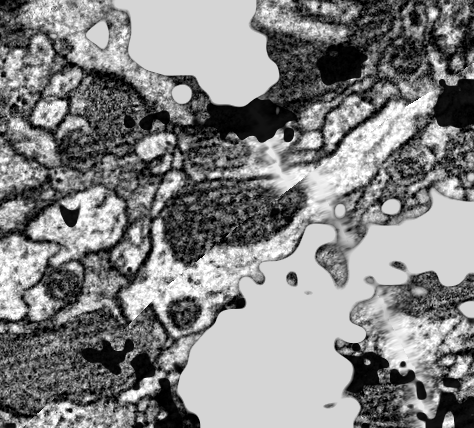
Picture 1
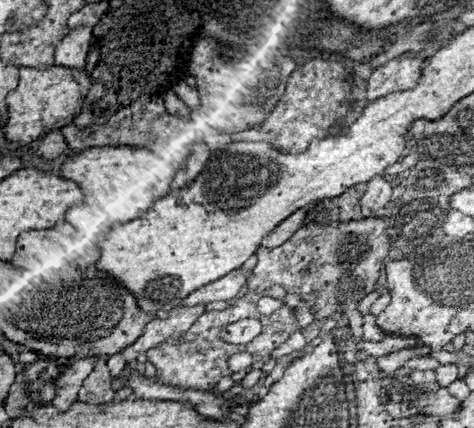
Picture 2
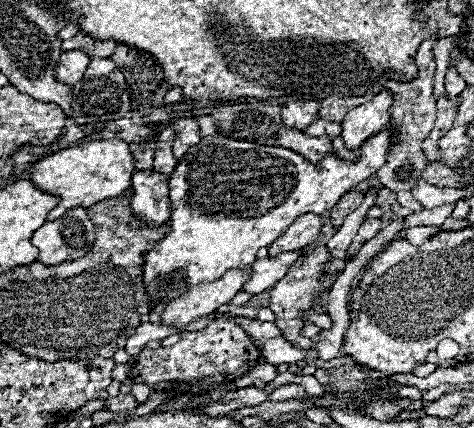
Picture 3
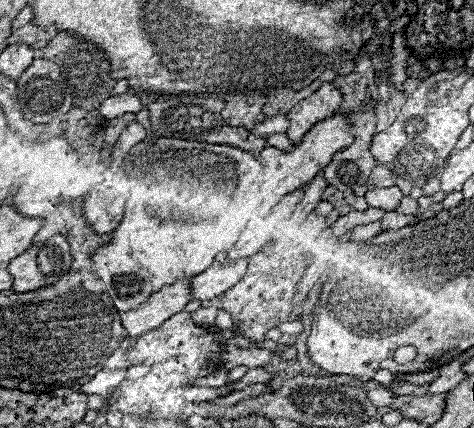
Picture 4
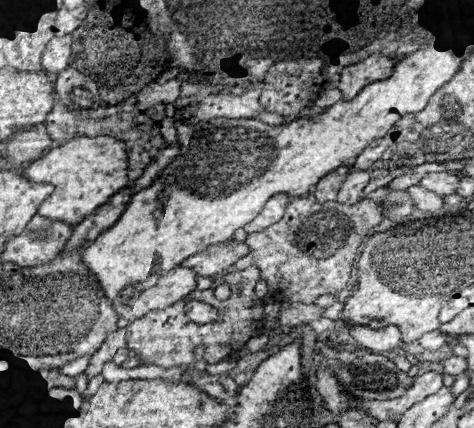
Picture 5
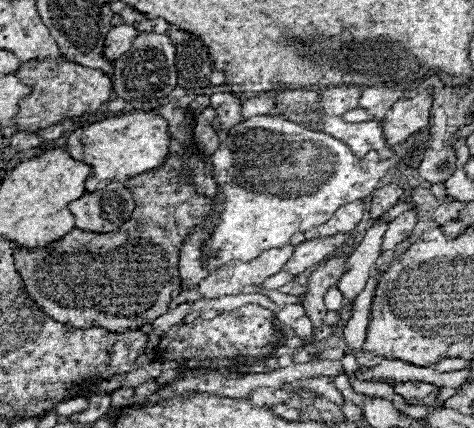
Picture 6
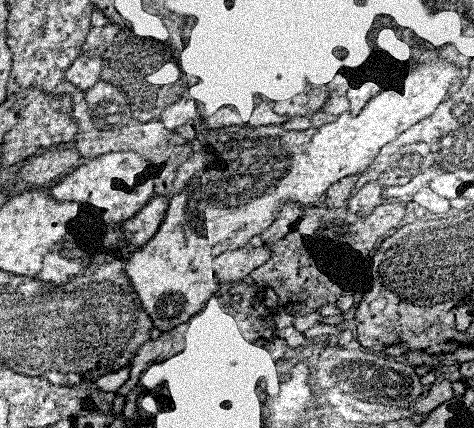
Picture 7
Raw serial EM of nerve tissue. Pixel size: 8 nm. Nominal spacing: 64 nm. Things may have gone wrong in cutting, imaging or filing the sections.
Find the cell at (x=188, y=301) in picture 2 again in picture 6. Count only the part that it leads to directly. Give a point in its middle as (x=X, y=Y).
(x=308, y=254)

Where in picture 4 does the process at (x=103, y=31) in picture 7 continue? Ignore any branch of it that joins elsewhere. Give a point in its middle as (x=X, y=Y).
(x=31, y=34)

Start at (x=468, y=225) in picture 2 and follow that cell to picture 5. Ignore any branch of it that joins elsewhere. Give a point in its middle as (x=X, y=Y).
(x=426, y=201)

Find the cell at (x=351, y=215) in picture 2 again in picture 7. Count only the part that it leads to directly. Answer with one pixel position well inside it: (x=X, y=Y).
(x=339, y=194)

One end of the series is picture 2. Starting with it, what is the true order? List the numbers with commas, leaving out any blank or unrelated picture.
2, 5, 7, 1, 4, 3, 6

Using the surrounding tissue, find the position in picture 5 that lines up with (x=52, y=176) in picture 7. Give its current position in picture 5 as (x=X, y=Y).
(x=21, y=160)

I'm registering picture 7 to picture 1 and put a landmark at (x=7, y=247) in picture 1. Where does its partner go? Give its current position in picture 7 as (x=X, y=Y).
(x=26, y=206)

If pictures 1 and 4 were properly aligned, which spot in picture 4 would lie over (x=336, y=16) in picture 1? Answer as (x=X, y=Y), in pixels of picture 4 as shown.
(x=316, y=0)

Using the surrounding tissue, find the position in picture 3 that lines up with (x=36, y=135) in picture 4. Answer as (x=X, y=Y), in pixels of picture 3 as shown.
(x=95, y=134)

